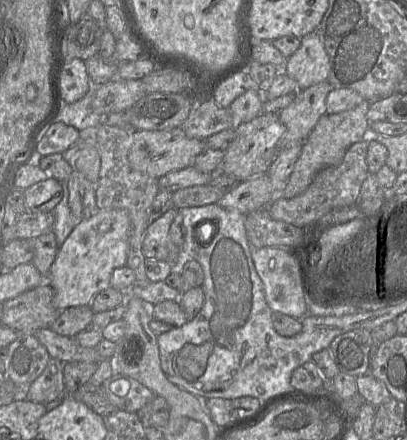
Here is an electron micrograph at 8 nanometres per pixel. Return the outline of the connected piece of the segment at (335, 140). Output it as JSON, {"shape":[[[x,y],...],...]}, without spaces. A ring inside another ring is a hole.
{"shape":[[[363,100],[353,109],[336,114],[325,114],[317,122],[302,146],[301,154],[283,191],[283,197],[293,198],[303,193],[311,184],[314,176],[323,168],[341,163],[346,150],[354,143],[367,139],[370,122],[367,112],[372,102]]]}

